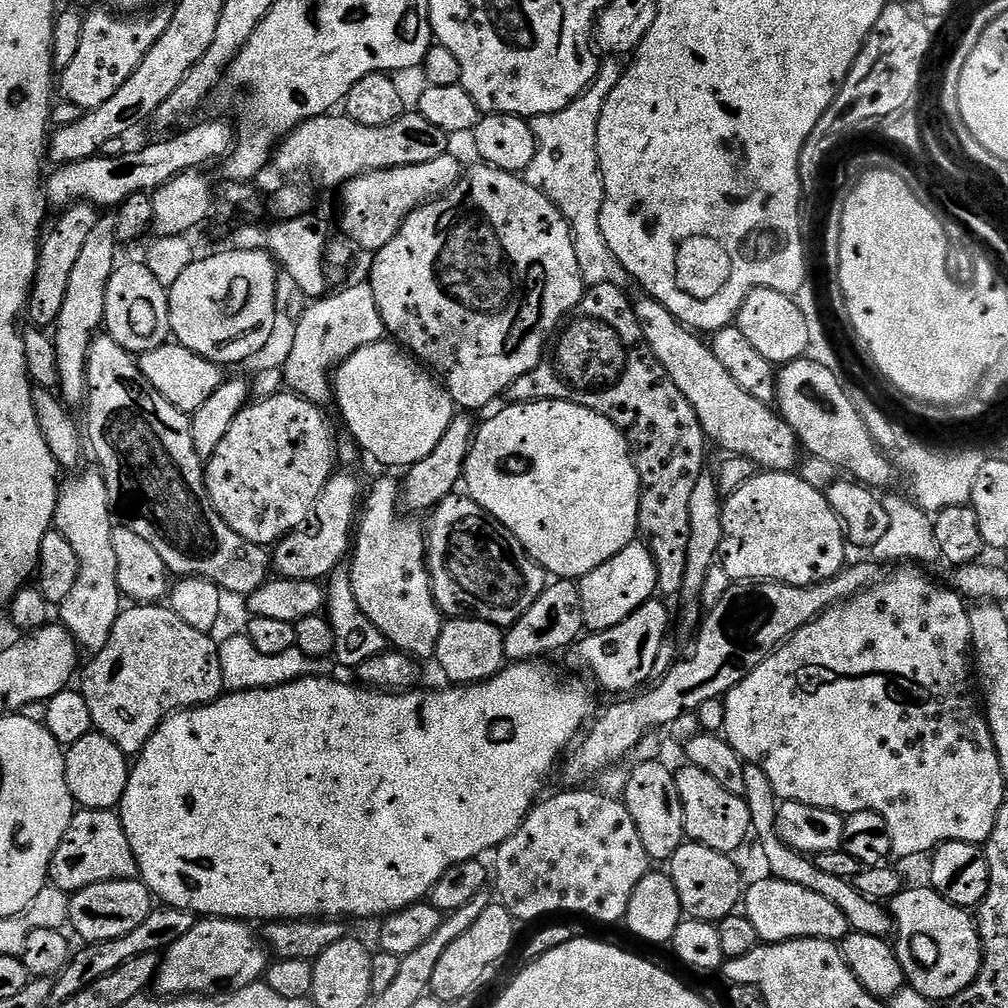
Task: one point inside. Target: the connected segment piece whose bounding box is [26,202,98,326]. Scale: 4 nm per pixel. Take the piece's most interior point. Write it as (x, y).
(60, 247)

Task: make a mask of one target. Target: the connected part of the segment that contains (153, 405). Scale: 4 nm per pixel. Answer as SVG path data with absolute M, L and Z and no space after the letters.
M107 334L97 335L90 346L90 354L88 355L88 395L86 397L86 409L88 408L88 428L86 424L86 440L90 445L90 452L96 455L99 471L104 473L106 482L106 490L110 494L110 502L113 509L117 513L120 512L124 516L128 516L122 520L123 527L134 530L134 534L138 534L145 540L150 542L150 546L154 546L154 550L158 550L158 558L162 558L162 562L166 565L169 573L175 574L180 578L189 576L197 576L203 580L209 580L218 585L225 593L233 592L240 598L246 598L254 590L262 587L270 578L270 556L261 545L251 544L246 538L242 538L238 534L234 534L234 530L230 530L230 526L226 526L226 522L214 510L214 506L208 497L208 487L204 481L205 465L202 463L198 451L195 449L194 437L191 433L191 419L189 413L179 412L173 404L166 402L166 398L162 398L162 394L158 394L158 390L154 390L154 386L150 386L150 382L146 378L146 374L142 374L137 357L126 351L122 346L118 346L118 342L114 342L114 338Z

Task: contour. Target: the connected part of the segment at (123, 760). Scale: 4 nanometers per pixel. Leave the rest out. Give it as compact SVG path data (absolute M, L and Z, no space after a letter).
M95 730L88 732L86 738L78 738L78 742L71 744L67 752L68 757L62 760L67 795L71 799L73 796L80 808L115 809L128 785L129 757L118 750L110 738Z

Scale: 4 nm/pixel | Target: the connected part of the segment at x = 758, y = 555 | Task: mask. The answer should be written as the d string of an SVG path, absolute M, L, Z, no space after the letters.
M761 471L746 486L723 501L722 538L718 557L719 571L724 571L732 582L755 582L773 580L790 586L810 586L834 578L846 567L844 548L846 537L838 514L830 506L827 495L820 492L808 480L791 472Z

